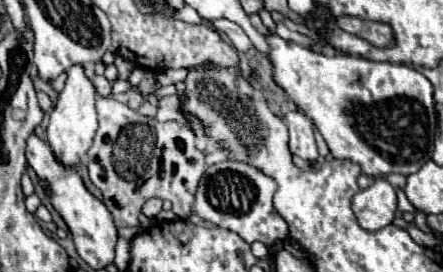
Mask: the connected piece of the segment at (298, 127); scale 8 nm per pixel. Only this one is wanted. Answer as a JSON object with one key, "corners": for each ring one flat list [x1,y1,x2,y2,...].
{"corners":[[288,112,284,116,288,132,290,132,290,152,304,158,304,160,316,160,318,158,318,148,314,142,314,132,312,124,306,116,300,112]]}

